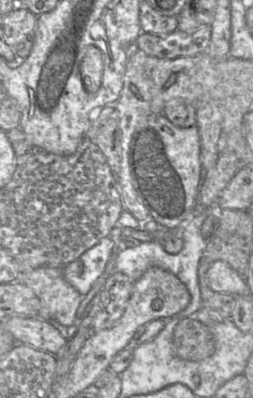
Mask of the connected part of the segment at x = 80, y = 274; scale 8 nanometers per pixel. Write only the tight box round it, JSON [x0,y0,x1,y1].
[62,237,119,296]

